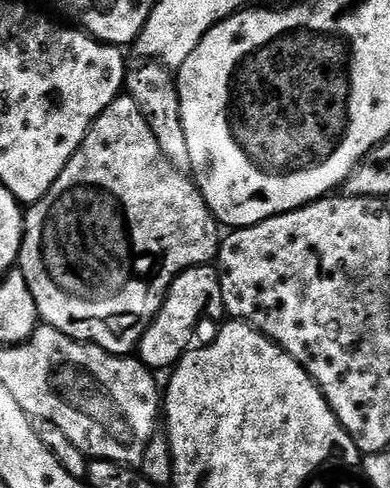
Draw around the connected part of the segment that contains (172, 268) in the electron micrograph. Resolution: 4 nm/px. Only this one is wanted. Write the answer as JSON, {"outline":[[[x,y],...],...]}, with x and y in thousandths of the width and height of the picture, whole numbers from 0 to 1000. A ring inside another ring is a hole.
{"outline":[[[318,191],[246,242],[241,256],[221,273],[210,297],[190,314],[190,322],[179,322],[169,346],[159,346],[149,371],[128,379],[118,404],[108,404],[69,426],[46,551],[67,568],[67,584],[77,600],[87,600],[87,625],[97,633],[103,654],[121,668],[149,674],[169,691],[195,695],[203,703],[238,703],[246,711],[272,715],[285,727],[336,730],[356,713],[359,693],[369,689],[374,674],[415,633],[421,611],[431,607],[431,594],[451,574],[451,566],[490,547],[541,541],[562,525],[567,496],[567,459],[556,457],[544,430],[528,420],[513,385],[474,352],[456,348],[436,332],[426,314],[415,314],[415,305],[405,301],[405,281],[395,281],[374,240],[364,240],[349,209]]]}

